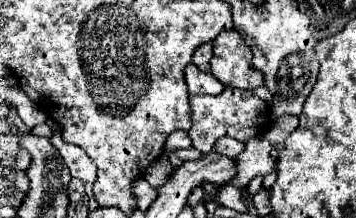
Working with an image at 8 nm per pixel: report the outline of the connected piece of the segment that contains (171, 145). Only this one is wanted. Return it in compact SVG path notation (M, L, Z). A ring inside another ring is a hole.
M174 131L168 139L166 139L166 151L176 151L176 149L184 149L184 147L192 147L192 141L188 137L186 131Z

